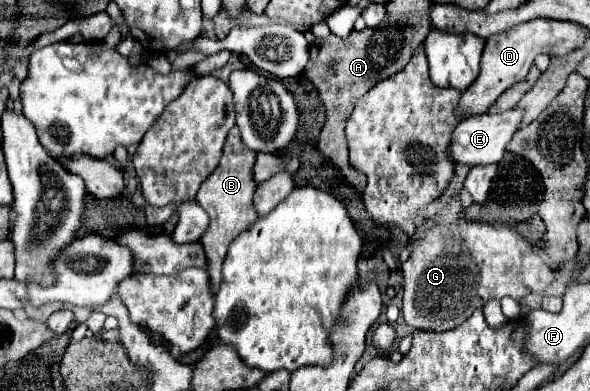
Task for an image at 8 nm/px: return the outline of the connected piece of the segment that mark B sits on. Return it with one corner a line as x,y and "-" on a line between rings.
232,127
226,139
226,145
224,145
224,155
220,159
220,165
200,185
198,195
196,195
196,201
210,215
210,227
200,241
208,257
208,275
210,275
214,293
222,281
222,263
226,259
230,241
234,241
234,237
238,237
242,231
250,229
250,225
254,225
254,221
258,219
258,211
252,201
254,191
256,191
256,181
254,181
254,171
252,171
254,163
256,163
256,151
248,149
240,137
240,131

